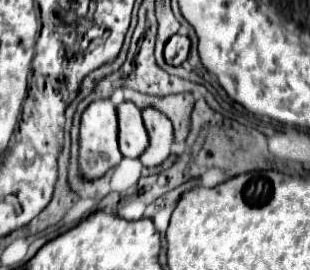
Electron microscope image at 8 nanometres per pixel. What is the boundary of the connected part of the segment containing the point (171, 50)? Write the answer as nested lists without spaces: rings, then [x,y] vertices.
[[[173,35],[165,45],[165,59],[169,65],[181,65],[191,49],[191,39],[185,35]]]

